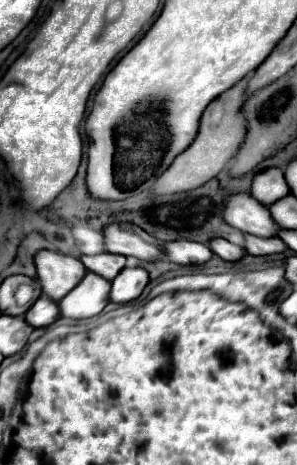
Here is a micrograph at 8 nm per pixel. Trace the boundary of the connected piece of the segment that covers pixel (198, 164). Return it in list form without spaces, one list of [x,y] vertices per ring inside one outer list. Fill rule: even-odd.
[[[248,78],[238,82],[234,88],[230,88],[230,92],[224,92],[222,96],[218,96],[218,100],[214,100],[206,108],[206,112],[200,120],[200,130],[198,130],[196,140],[190,144],[190,148],[186,148],[186,152],[176,156],[176,160],[170,164],[170,168],[158,178],[158,182],[152,188],[154,196],[180,194],[180,192],[200,188],[202,184],[212,180],[218,172],[222,172],[222,168],[226,168],[226,164],[232,160],[234,152],[238,150],[238,144],[242,144],[242,140],[244,140],[242,102],[246,96],[244,94],[246,82],[248,82]]]

